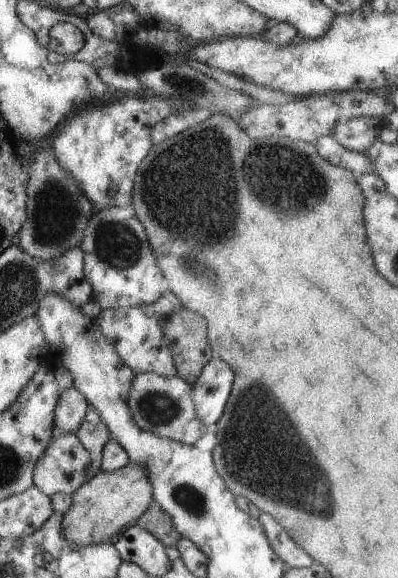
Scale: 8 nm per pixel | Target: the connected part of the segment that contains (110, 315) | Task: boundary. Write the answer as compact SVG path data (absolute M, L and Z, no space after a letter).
M164 292L154 303L120 309L103 309L95 318L99 330L106 336L109 345L117 351L122 361L135 373L154 372L164 377L177 375L172 352L165 343L161 318L181 305L179 297Z

